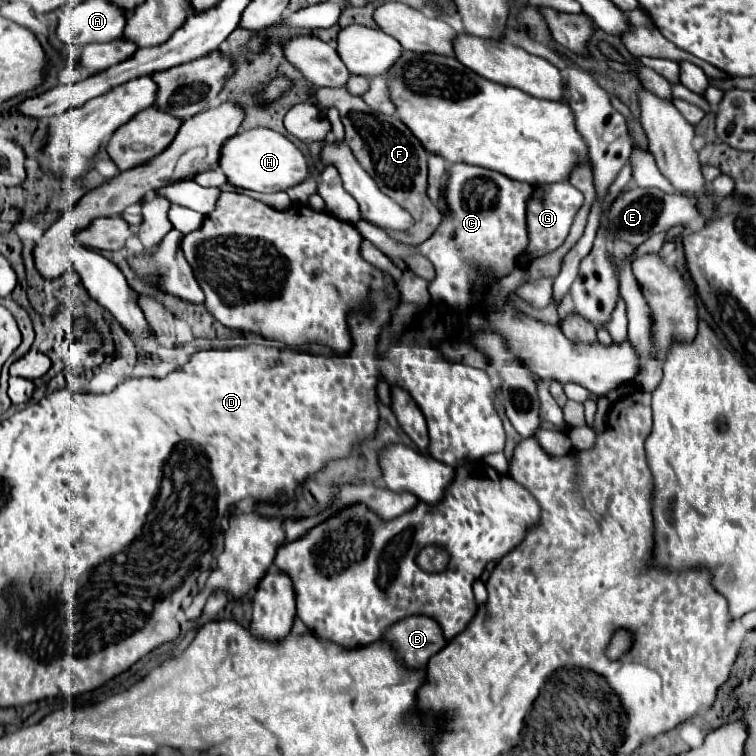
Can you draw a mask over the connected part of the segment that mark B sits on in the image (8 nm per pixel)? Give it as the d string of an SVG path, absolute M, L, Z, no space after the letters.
M429 616L403 618L401 622L393 624L383 638L393 644L393 648L411 668L425 666L429 658L447 644L445 636L441 634L441 626L437 626L437 622Z

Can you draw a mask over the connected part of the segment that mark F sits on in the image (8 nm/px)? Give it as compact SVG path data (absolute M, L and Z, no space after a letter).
M317 88L317 100L325 108L335 106L339 110L341 122L345 126L345 144L351 148L359 164L377 182L381 192L385 192L389 198L393 198L397 204L401 204L413 214L415 228L411 230L411 236L403 236L401 232L389 232L389 236L407 244L427 240L437 230L443 216L437 204L427 196L429 152L421 146L419 138L415 138L415 134L397 116L385 116L377 114L375 110L369 110L369 106L365 106L361 98L351 96L345 88Z

